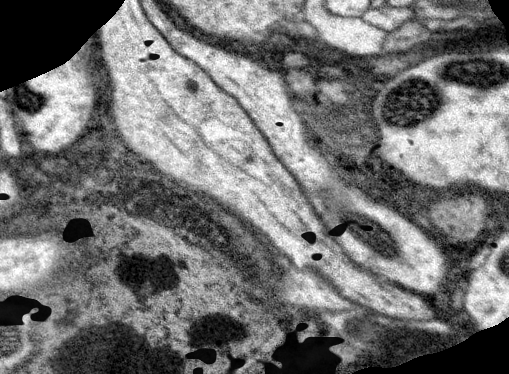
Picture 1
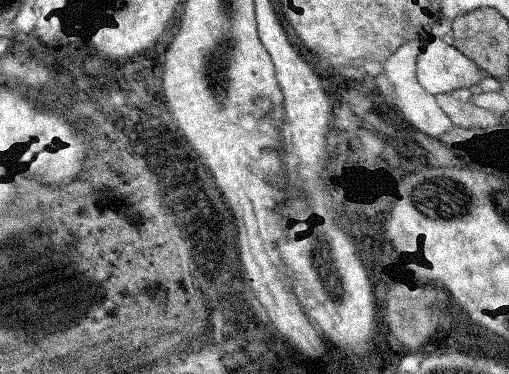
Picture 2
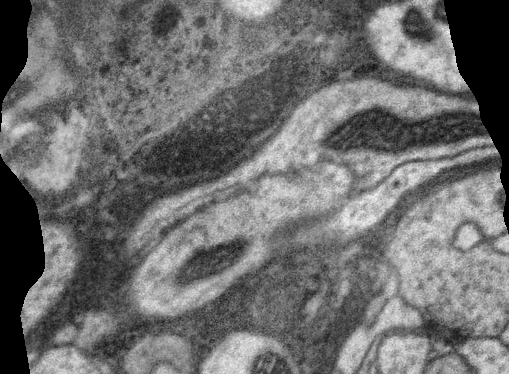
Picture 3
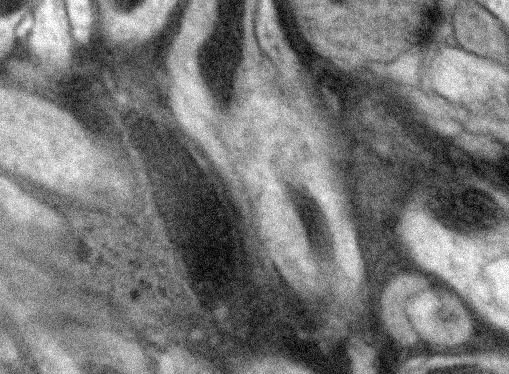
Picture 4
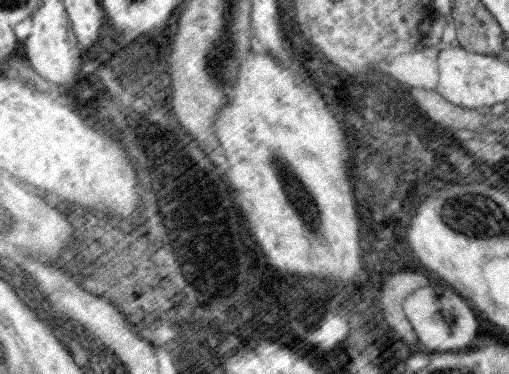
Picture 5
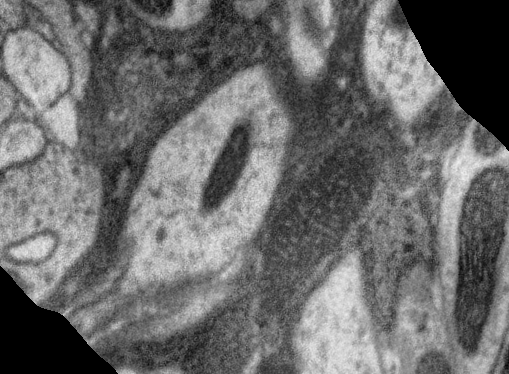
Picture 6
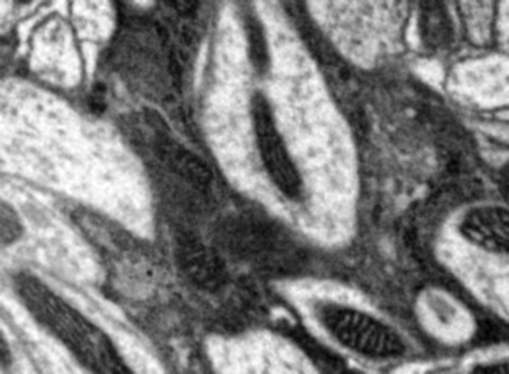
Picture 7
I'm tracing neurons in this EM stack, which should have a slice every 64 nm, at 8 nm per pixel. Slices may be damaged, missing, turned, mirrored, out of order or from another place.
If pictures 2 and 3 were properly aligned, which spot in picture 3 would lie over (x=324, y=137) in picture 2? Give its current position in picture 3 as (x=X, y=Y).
(x=316, y=247)

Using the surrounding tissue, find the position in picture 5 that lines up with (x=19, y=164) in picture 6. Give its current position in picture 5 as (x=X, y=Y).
(x=412, y=10)

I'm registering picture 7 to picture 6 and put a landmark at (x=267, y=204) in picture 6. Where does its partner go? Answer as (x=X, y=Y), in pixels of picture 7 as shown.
(x=233, y=187)

